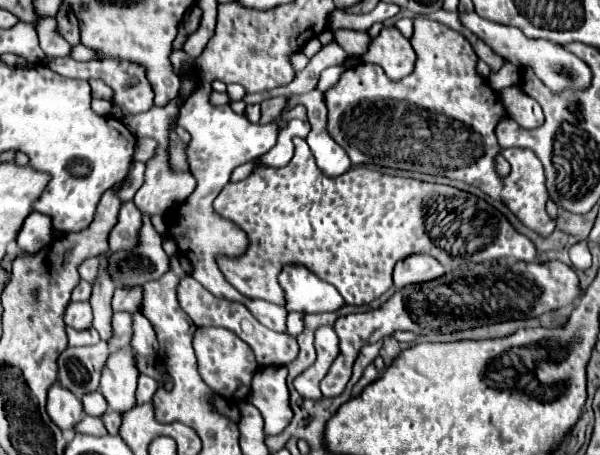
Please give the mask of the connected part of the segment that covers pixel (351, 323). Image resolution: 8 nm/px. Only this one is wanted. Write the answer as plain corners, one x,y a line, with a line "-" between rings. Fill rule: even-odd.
550,260
546,264
540,264
540,262
496,264
496,266
490,266
486,272
480,272
480,266
478,266
478,272
468,268
468,270
460,270
458,274
448,272
448,274
444,274
444,276
440,276
436,280
424,282
424,284
410,284
410,286
406,286
402,290
396,290
376,310
362,312
362,314
348,314
348,316
342,316
340,320
336,320
334,330
336,330
338,340
340,340
340,354
334,360
330,372
320,382
322,394
326,398
342,394
342,390
346,388
346,384
350,380
352,364
354,364
360,348
366,346
368,338
380,328
384,328
384,336
390,336
396,330
410,330
414,334
428,336
428,334
436,334
436,332
454,332
454,330
466,330
466,328
474,328
474,326
486,326
486,324
494,324
494,322
500,322
500,320
512,320
512,318
526,320
526,318
540,316
542,310
552,310
554,312
554,310
560,310
560,308
568,308
580,298
580,294
582,292
580,292
580,280
578,280
576,270
572,266
560,262
560,260

